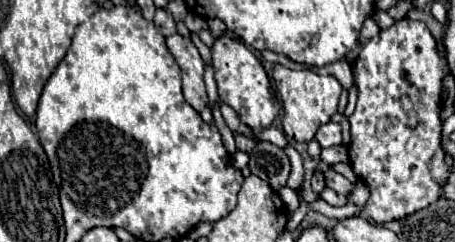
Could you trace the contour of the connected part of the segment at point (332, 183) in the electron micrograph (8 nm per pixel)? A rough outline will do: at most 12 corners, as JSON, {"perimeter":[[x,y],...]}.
{"perimeter":[[326,169],[328,187],[350,197],[354,185],[346,177]]}

